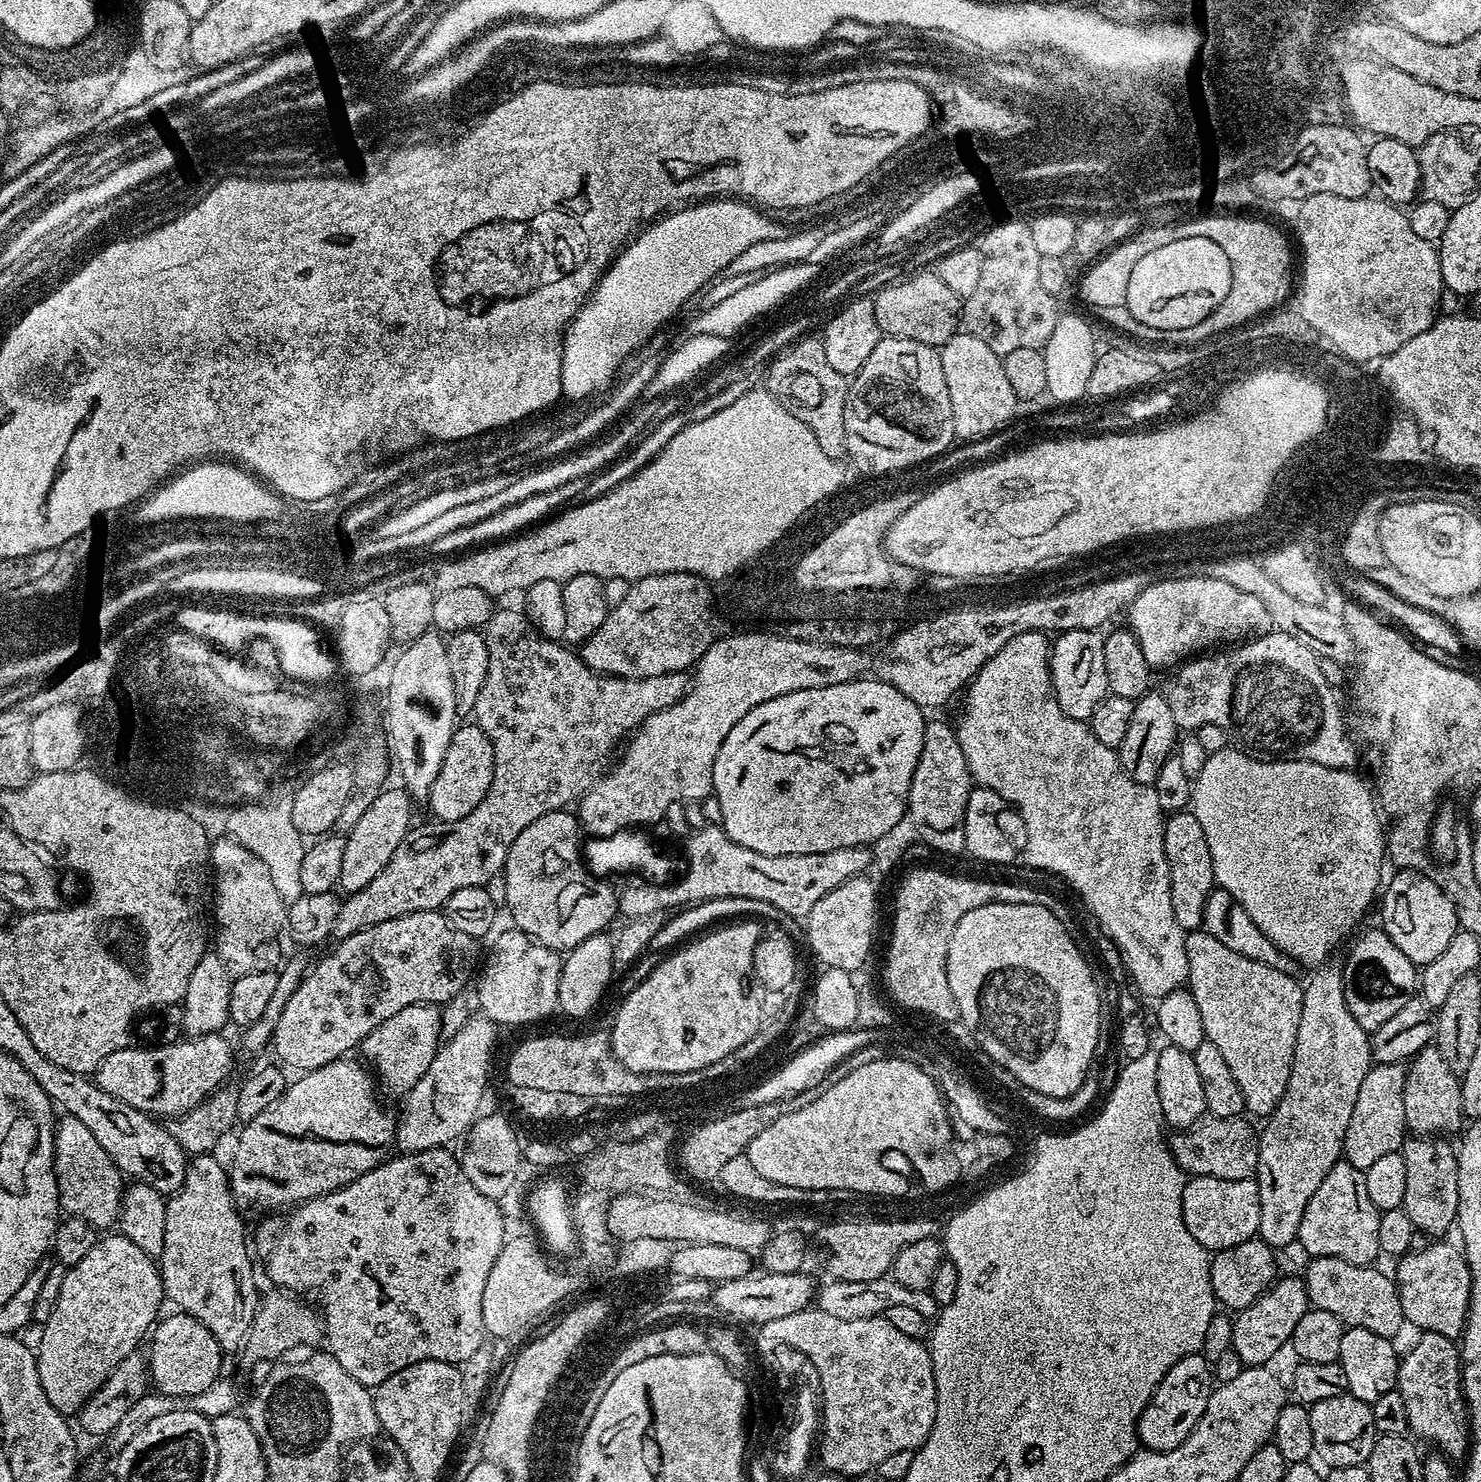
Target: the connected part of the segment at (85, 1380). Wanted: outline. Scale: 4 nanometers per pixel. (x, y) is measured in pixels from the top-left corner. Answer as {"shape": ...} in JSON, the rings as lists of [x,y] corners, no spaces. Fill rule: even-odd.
{"shape":[[[104,1234],[96,1241],[96,1245],[90,1250],[90,1254],[86,1254],[86,1258],[82,1258],[82,1262],[71,1265],[66,1274],[66,1278],[62,1278],[62,1290],[58,1294],[58,1302],[54,1306],[54,1310],[50,1314],[50,1318],[42,1326],[44,1332],[40,1336],[40,1348],[35,1349],[36,1365],[38,1366],[38,1378],[42,1378],[42,1390],[46,1390],[46,1398],[50,1398],[50,1402],[59,1412],[65,1414],[75,1413],[80,1405],[104,1385],[108,1375],[120,1365],[126,1357],[137,1351],[140,1339],[149,1335],[150,1329],[157,1323],[158,1317],[161,1315],[160,1303],[165,1303],[164,1284],[160,1280],[160,1269],[157,1261],[153,1257],[148,1256],[142,1250],[138,1250],[138,1246],[134,1246],[134,1242],[130,1242],[130,1238],[126,1238],[123,1234],[115,1234],[116,1236],[108,1236],[112,1234]]]}

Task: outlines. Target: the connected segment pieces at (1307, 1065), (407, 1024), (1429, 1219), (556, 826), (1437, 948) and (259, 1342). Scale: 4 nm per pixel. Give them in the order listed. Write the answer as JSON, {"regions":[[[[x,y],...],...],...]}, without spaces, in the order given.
{"regions":[[[[1332,963],[1319,965],[1308,984],[1306,980],[1303,985],[1302,1018],[1298,1018],[1298,1042],[1294,1046],[1290,1082],[1286,1082],[1286,1090],[1271,1116],[1267,1117],[1265,1124],[1268,1125],[1261,1136],[1259,1133],[1254,1148],[1254,1179],[1260,1203],[1258,1236],[1273,1250],[1297,1243],[1302,1214],[1306,1214],[1306,1206],[1310,1198],[1314,1198],[1314,1190],[1322,1186],[1322,1178],[1326,1178],[1326,1174],[1341,1159],[1350,1114],[1354,1114],[1354,1102],[1358,1102],[1358,1090],[1374,1063],[1369,1029],[1358,1026],[1354,1014],[1350,1014],[1350,1006],[1346,1006],[1344,969],[1339,963]]],[[[411,1004],[406,1006],[406,1010],[398,1010],[394,1018],[366,1034],[358,1052],[370,1065],[371,1071],[375,1073],[383,1087],[385,1084],[392,1092],[407,1094],[422,1078],[433,1062],[436,1052],[442,1047],[441,1017],[439,1007],[428,1006],[418,1010],[417,1005]]],[[[1412,1134],[1405,1139],[1402,1155],[1406,1162],[1406,1198],[1402,1207],[1410,1214],[1417,1233],[1428,1235],[1428,1238],[1440,1238],[1443,1232],[1453,1231],[1460,1215],[1460,1161],[1455,1147],[1447,1144],[1447,1139],[1439,1135],[1420,1136]]],[[[568,810],[548,812],[542,818],[530,822],[510,846],[510,854],[504,863],[506,882],[506,908],[512,911],[511,922],[528,936],[548,948],[571,950],[591,936],[601,935],[612,919],[618,916],[618,892],[608,885],[607,879],[588,871],[582,855],[582,825]]],[[[1396,870],[1392,874],[1392,881],[1383,885],[1379,901],[1384,933],[1390,942],[1394,942],[1394,946],[1398,946],[1398,950],[1402,950],[1402,954],[1406,954],[1406,958],[1410,958],[1412,964],[1423,966],[1434,962],[1458,930],[1454,902],[1424,873]]],[[[271,1287],[261,1297],[259,1310],[252,1320],[242,1347],[244,1347],[244,1358],[250,1363],[274,1362],[284,1352],[292,1350],[304,1344],[314,1344],[324,1334],[324,1325],[321,1313],[308,1306],[301,1295],[289,1290],[289,1288]]]]}

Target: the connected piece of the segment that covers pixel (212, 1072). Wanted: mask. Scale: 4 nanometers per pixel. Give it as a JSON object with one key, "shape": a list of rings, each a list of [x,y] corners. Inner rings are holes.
{"shape":[[[211,1032],[163,1046],[129,1046],[96,1067],[94,1081],[106,1094],[162,1118],[184,1116],[219,1089],[234,1066],[234,1054],[223,1033]]]}

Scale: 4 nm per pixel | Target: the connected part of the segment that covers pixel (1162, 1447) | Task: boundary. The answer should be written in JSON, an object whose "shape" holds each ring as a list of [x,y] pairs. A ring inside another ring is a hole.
{"shape":[[[1195,1352],[1179,1360],[1164,1376],[1164,1381],[1157,1388],[1156,1393],[1152,1395],[1152,1401],[1145,1408],[1143,1417],[1139,1421],[1138,1436],[1143,1447],[1149,1452],[1169,1452],[1182,1446],[1182,1442],[1186,1442],[1186,1438],[1190,1438],[1194,1426],[1198,1426],[1198,1422],[1212,1397],[1213,1387],[1214,1368],[1210,1360],[1204,1357],[1204,1354]]]}

